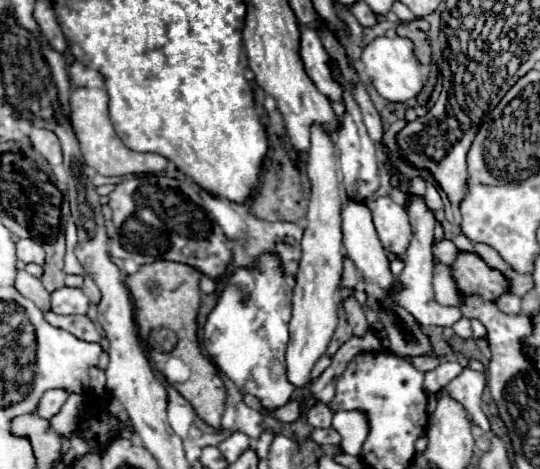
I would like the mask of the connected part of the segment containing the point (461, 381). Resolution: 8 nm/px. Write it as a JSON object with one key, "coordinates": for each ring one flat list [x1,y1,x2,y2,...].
{"coordinates":[[463,368,463,372,453,378,447,388,445,388,457,402,463,402,465,410,471,414,473,422,477,426,481,426,485,432,489,432,489,420,487,416,481,412,479,402,481,402,481,394,485,390,485,374,483,372,475,372,469,368]]}

